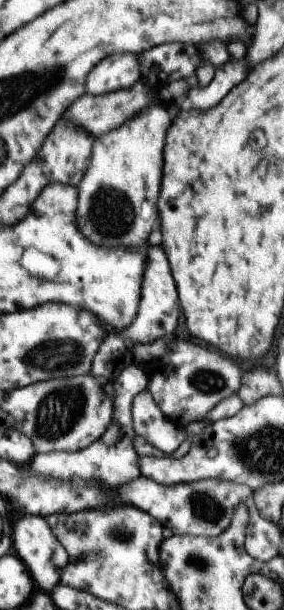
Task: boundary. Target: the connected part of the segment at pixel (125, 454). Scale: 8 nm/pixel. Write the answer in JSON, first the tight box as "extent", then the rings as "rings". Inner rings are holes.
{"extent":[25,363,147,489],"rings":[[[134,363],[120,370],[120,375],[113,379],[114,399],[112,402],[112,421],[106,427],[106,431],[86,449],[80,449],[74,453],[65,451],[49,451],[48,453],[34,454],[25,466],[30,473],[42,475],[46,479],[60,479],[60,481],[96,481],[100,487],[106,489],[118,489],[122,485],[128,485],[136,477],[140,477],[138,467],[139,455],[132,449],[132,439],[135,433],[131,420],[132,398],[147,387],[145,369],[137,367]]]}

